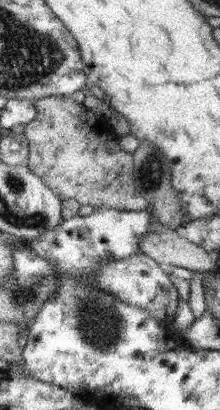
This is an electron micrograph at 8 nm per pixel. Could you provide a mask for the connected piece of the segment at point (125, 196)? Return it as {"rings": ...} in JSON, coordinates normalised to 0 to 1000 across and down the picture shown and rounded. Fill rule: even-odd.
{"rings":[[[318,234],[182,239],[150,256],[173,280],[109,320],[109,334],[132,349],[118,400],[136,417],[186,432],[277,488],[345,485],[364,500],[414,500],[427,512],[645,515],[673,510],[677,490],[614,459],[605,376],[545,361],[541,334],[500,324],[495,295],[477,285],[427,276]]]}

